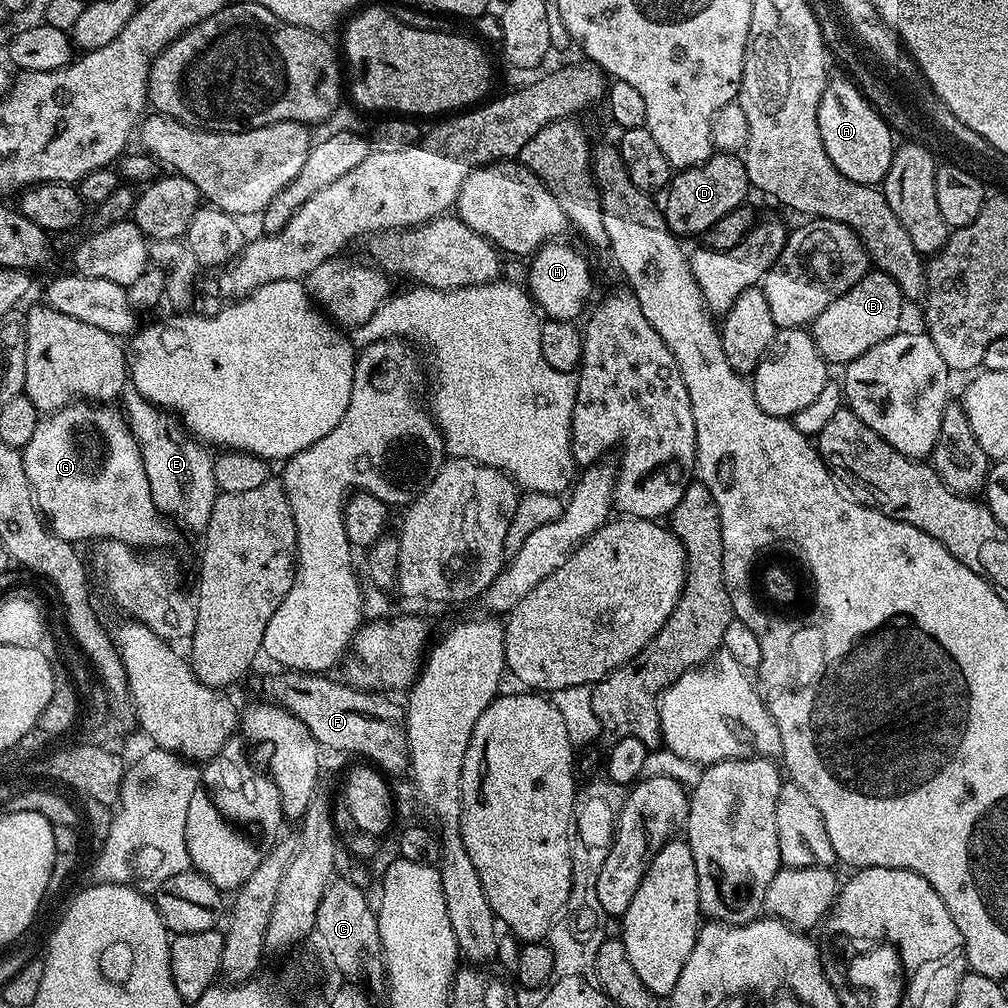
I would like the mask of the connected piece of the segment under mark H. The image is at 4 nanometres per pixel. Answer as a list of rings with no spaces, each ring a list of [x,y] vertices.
[[[549,242],[542,245],[531,257],[532,269],[528,272],[527,291],[536,302],[537,309],[549,320],[571,320],[579,321],[579,316],[585,315],[584,303],[588,300],[588,295],[592,292],[592,268],[588,265],[588,260],[576,248],[571,248],[564,242]]]

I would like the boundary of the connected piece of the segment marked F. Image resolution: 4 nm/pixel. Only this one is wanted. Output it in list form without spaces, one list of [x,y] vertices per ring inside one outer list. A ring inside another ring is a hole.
[[[276,670],[273,676],[264,680],[265,701],[277,704],[279,708],[285,708],[291,716],[298,718],[306,730],[315,738],[321,749],[332,752],[353,752],[356,758],[363,758],[371,762],[385,774],[405,771],[408,768],[408,731],[404,721],[406,712],[392,700],[387,700],[387,695],[379,691],[364,691],[361,688],[352,687],[347,682],[339,684],[336,680],[327,680],[324,674],[309,674],[295,670]]]

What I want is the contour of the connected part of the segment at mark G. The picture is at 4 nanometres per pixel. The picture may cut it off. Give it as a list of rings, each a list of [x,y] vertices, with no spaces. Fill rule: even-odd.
[[[73,402],[41,419],[38,430],[34,430],[34,438],[30,438],[22,450],[26,478],[32,487],[36,507],[48,527],[63,540],[117,540],[137,550],[167,549],[164,547],[175,538],[177,529],[156,511],[140,443],[127,423],[116,424],[115,414],[104,408],[107,407],[92,402]]]

